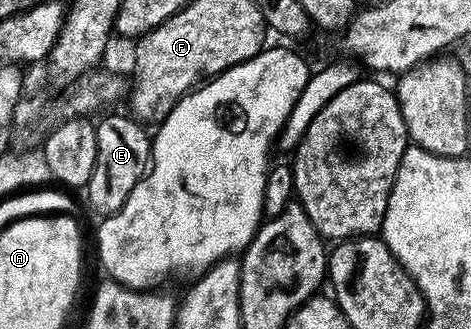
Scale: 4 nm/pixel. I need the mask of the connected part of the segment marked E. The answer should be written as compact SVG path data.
M107 116L95 124L97 134L97 158L93 166L93 174L85 189L87 200L102 214L110 214L125 206L125 198L137 186L143 173L151 163L152 137L140 121L127 116Z

